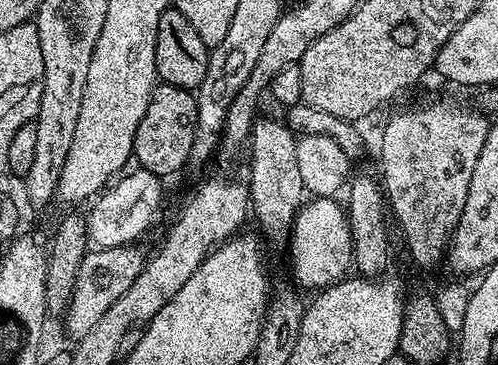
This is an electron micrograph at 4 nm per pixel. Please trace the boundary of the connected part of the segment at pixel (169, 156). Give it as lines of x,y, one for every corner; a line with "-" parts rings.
160,84
153,89
146,112
132,137
132,153
138,166
159,176
188,166
190,148
196,135
196,100
191,90

